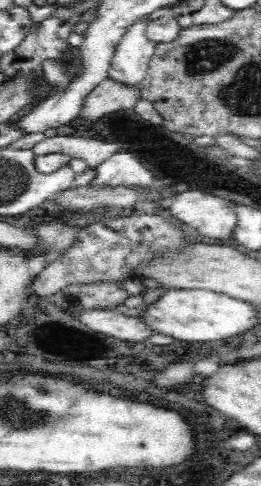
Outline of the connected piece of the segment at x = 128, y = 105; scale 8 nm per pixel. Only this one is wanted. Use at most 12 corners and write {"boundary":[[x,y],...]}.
{"boundary":[[108,77],[88,94],[84,119],[135,109],[139,85]]}

